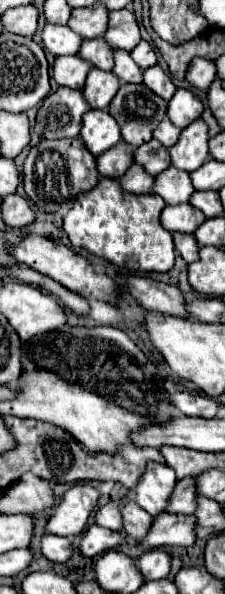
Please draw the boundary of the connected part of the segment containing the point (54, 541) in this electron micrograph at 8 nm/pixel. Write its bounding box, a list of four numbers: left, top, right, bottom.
[40,533,72,563]

